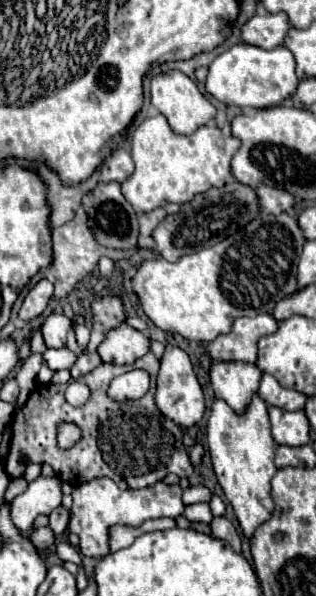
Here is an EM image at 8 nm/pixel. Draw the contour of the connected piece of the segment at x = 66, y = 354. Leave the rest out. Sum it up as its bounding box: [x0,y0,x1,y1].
[43,347,77,371]

